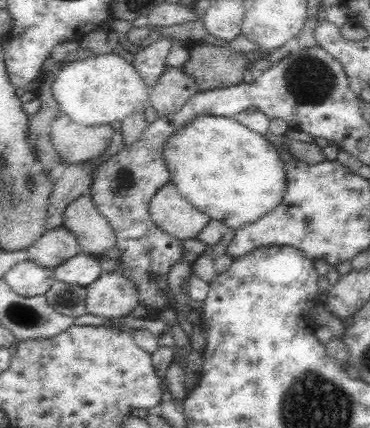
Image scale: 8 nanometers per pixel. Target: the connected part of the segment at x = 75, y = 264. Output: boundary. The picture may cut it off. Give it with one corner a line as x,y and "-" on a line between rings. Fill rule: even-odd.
80,252
52,268
55,281
63,281
68,285
88,286
94,283
103,269
99,259

